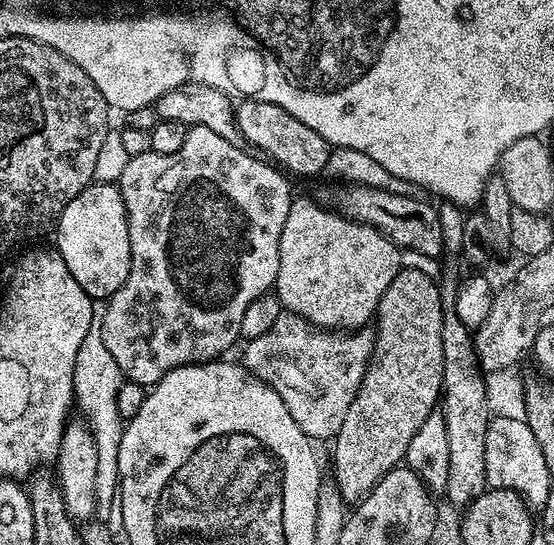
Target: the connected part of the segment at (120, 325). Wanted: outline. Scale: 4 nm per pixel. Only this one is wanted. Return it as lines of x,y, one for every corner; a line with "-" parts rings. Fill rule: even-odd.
194,125
189,128
186,143
174,155
149,151
128,158
118,188
128,216
130,275
116,294
107,298
102,339
129,381
151,387
179,365
227,354
224,352
240,337
246,307
276,284
280,236
294,193
288,190
289,178
275,164
240,147
237,142
222,139
222,135
214,135
210,127

